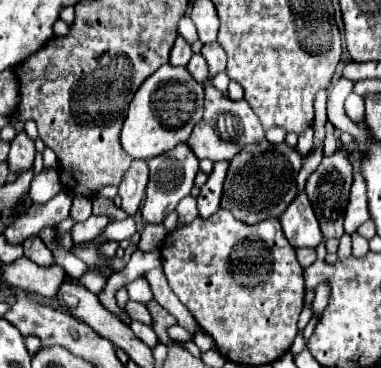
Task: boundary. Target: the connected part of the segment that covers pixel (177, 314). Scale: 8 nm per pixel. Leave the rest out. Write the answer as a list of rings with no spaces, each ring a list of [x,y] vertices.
[[[161,267],[145,273],[147,281],[151,283],[151,289],[153,289],[153,295],[155,295],[155,301],[159,301],[175,319],[181,327],[185,327],[191,335],[197,333],[197,321],[193,319],[191,311],[177,299],[177,295],[171,291],[167,279],[165,279],[165,273]]]

